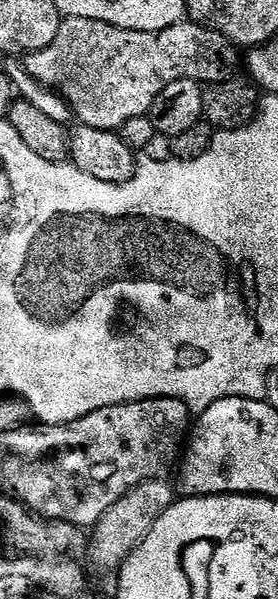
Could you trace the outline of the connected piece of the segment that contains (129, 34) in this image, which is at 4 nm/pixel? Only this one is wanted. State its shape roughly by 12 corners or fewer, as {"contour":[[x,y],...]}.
{"contour":[[68,17],[26,70],[81,124],[121,130],[173,81],[227,80],[203,25]]}

